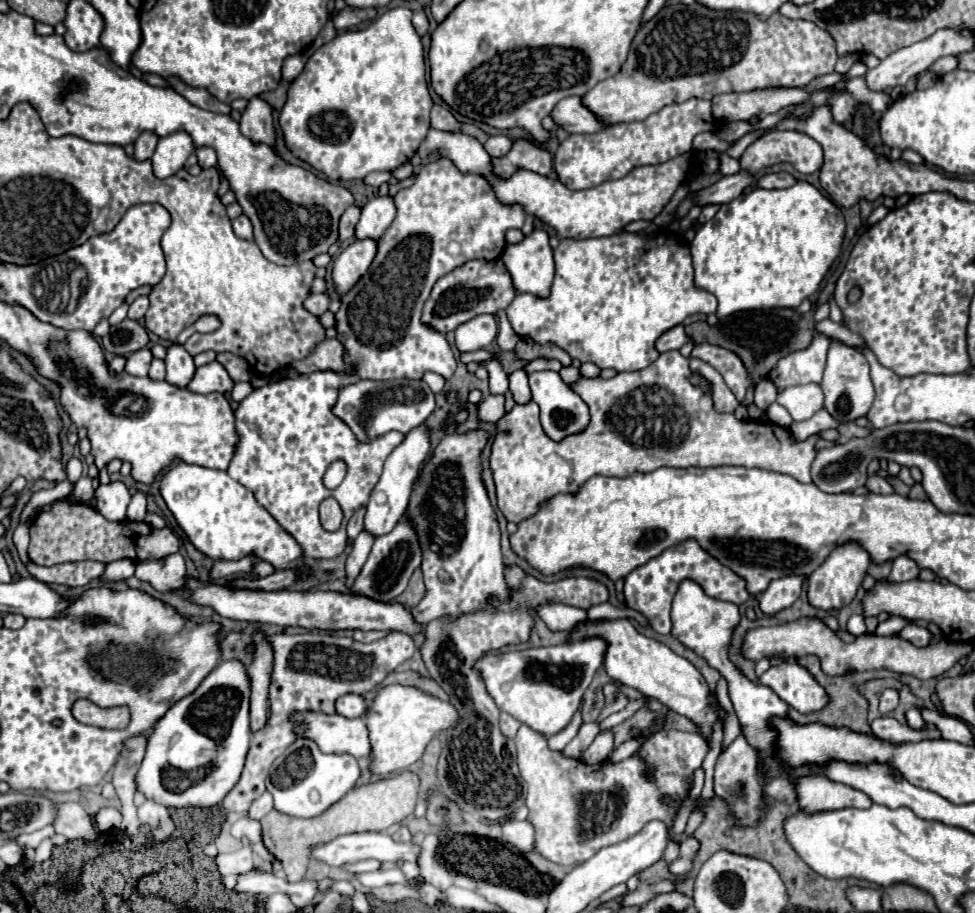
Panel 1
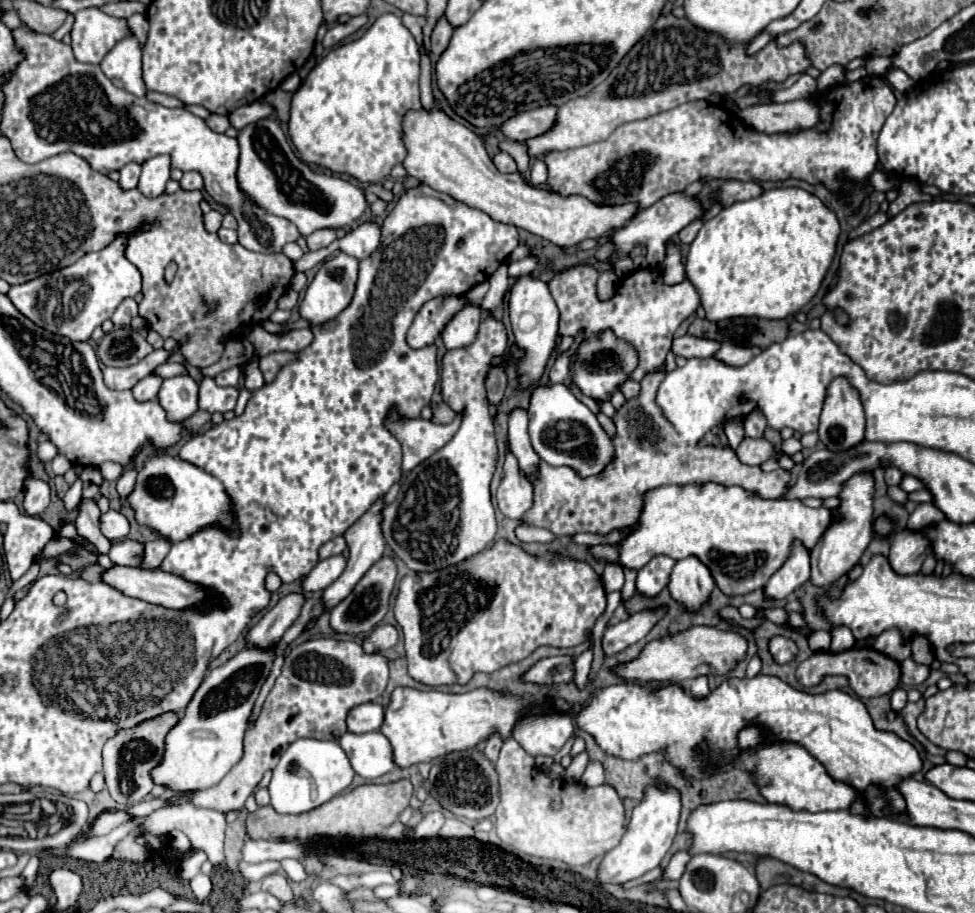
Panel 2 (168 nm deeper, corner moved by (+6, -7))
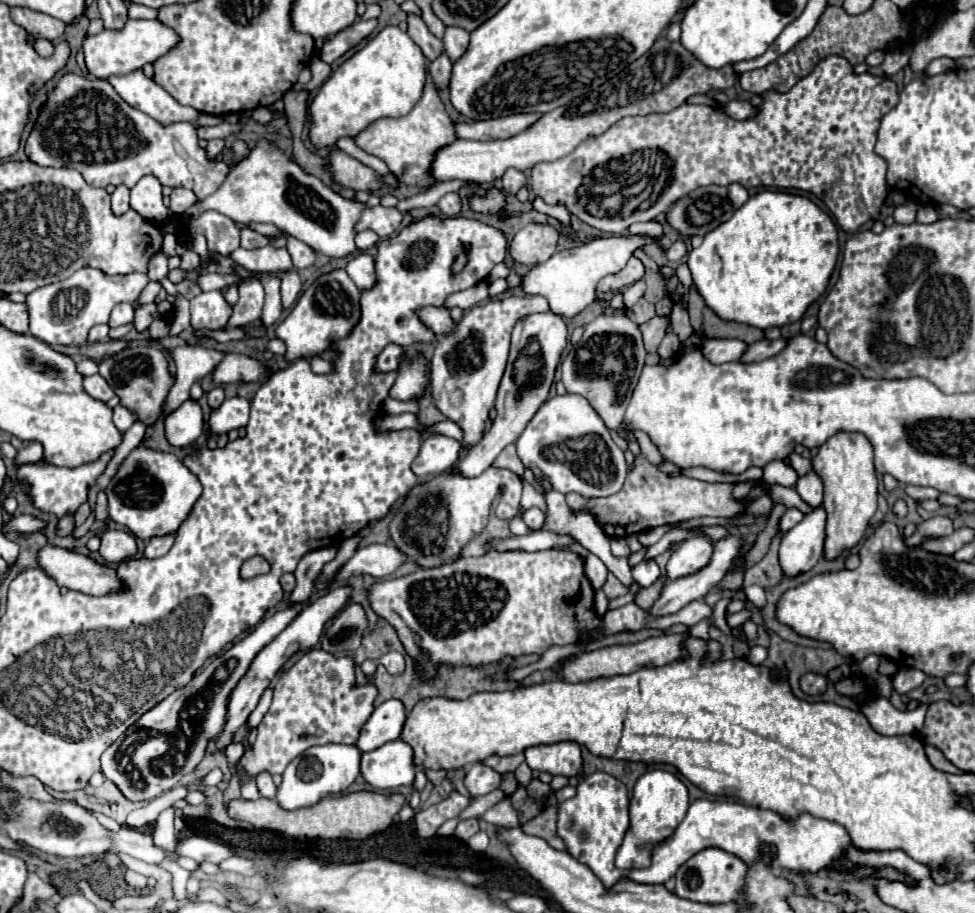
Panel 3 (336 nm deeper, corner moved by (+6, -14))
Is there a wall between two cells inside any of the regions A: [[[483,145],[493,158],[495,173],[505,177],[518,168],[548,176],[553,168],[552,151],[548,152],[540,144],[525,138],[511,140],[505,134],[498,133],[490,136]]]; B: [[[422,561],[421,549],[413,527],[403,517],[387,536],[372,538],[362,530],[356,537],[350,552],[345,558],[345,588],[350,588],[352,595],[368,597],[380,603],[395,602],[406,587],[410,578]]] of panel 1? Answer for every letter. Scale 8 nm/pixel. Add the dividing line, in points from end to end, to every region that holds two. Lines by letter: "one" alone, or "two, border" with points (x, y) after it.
A: two, border (513, 140), (509, 151), (505, 155), (493, 158)
B: two, border (374, 539), (367, 559), (361, 566), (350, 588)

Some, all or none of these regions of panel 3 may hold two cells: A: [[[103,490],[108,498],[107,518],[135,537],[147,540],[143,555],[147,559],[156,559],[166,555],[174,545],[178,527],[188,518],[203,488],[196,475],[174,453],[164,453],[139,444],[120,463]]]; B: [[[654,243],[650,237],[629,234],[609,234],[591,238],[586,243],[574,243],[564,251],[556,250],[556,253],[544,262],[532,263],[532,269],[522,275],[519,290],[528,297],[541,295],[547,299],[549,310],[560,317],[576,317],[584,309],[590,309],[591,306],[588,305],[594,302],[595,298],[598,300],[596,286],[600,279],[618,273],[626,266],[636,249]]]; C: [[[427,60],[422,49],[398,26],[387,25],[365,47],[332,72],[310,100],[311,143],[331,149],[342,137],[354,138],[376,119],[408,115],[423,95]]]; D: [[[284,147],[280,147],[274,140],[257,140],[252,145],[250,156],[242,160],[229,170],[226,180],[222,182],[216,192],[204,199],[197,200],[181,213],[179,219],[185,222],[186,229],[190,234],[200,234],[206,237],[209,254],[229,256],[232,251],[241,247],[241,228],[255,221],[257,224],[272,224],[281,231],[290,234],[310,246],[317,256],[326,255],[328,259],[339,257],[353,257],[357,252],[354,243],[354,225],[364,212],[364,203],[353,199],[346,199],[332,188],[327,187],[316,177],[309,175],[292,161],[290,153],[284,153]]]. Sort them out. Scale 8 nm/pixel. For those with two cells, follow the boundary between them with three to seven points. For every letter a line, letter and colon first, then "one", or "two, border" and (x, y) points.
A: two, border (174, 534), (161, 534), (152, 536), (147, 540)
B: one
C: one
D: two, border (242, 225), (226, 214), (217, 210), (206, 209), (190, 224), (189, 229)

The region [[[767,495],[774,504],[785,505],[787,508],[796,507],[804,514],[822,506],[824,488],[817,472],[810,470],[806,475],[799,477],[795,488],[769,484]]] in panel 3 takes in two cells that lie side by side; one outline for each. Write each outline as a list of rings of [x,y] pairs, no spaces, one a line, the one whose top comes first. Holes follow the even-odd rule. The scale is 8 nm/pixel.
[[[810,470],[806,475],[799,477],[795,491],[809,507],[818,508],[818,506],[822,506],[824,488],[817,472]]]
[[[769,484],[767,495],[774,501],[774,504],[785,505],[785,507],[796,507],[802,514],[812,511],[807,503],[802,501],[800,495],[793,487],[784,487],[783,485]]]

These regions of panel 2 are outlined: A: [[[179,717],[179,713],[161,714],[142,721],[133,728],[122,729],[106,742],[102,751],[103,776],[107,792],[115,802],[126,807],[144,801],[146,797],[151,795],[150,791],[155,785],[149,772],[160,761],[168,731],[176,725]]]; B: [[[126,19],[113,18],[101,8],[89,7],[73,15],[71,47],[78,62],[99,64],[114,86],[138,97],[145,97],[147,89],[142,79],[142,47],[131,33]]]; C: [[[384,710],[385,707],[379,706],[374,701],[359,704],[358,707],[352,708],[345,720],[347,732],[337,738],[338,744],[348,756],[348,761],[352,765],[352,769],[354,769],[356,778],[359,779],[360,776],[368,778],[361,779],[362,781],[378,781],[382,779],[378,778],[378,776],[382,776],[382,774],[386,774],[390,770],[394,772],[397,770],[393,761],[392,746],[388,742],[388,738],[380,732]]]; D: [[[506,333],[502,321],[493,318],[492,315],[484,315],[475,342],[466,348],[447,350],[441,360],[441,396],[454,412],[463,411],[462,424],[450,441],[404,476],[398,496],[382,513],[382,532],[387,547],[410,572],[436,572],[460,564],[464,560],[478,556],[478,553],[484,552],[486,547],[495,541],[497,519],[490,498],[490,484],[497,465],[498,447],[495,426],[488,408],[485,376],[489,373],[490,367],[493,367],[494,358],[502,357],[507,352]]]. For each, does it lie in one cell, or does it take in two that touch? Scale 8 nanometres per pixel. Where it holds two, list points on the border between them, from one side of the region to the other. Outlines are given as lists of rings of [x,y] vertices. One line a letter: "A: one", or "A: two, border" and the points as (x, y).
A: one
B: two, border (131, 33), (120, 39), (103, 56), (99, 64)
C: two, border (347, 731), (354, 731), (356, 733), (379, 731)
D: one

